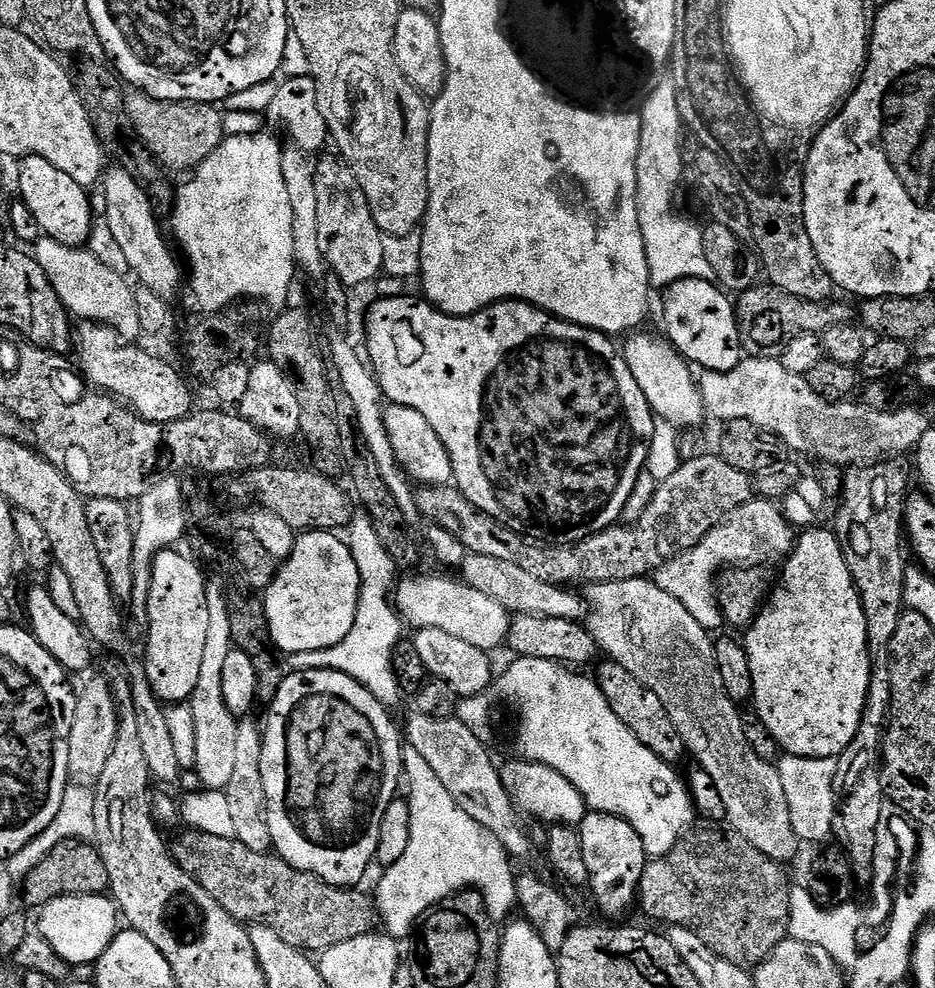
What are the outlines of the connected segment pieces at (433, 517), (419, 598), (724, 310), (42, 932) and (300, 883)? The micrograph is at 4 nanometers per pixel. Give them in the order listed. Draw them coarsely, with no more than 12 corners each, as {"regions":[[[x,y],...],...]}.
{"regions":[[[681,463],[635,517],[537,542],[455,486],[416,504],[471,554],[561,586],[639,580],[753,499],[749,473]],[[444,576],[395,585],[405,625],[489,654],[510,614],[494,598]],[[679,280],[663,296],[667,343],[689,365],[729,372],[740,331],[727,291]],[[107,895],[39,909],[39,935],[68,965],[95,965],[116,937]],[[197,830],[178,867],[299,952],[369,935],[371,895]]]}

